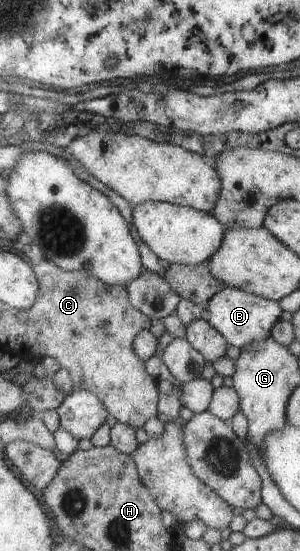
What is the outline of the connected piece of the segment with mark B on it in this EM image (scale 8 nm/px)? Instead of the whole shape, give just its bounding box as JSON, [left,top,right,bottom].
[207,286,282,349]

